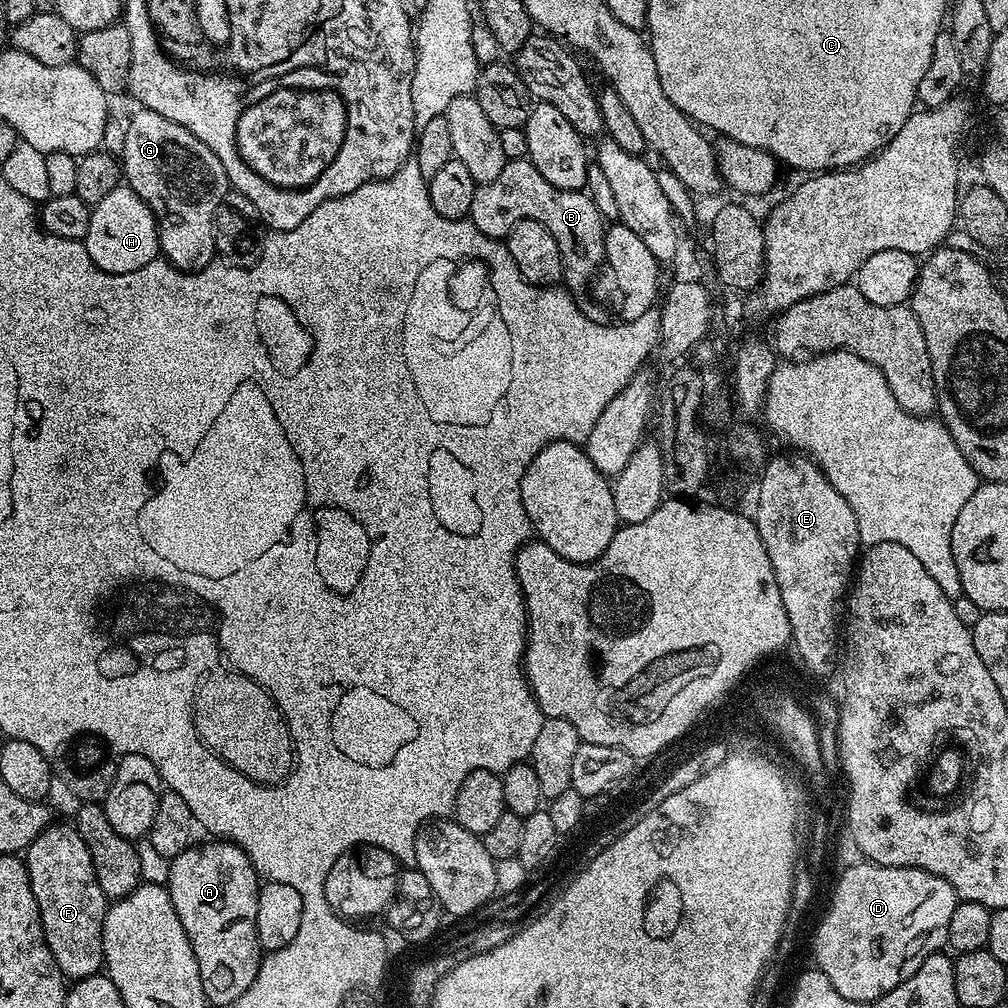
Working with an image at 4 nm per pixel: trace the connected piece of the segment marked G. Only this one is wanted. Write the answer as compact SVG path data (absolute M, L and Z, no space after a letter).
M140 108L126 120L122 176L127 187L133 188L156 215L163 259L181 272L199 272L213 263L217 255L216 214L225 203L224 191L229 191L230 185L222 162L214 158L214 150L206 142L198 142L178 122Z

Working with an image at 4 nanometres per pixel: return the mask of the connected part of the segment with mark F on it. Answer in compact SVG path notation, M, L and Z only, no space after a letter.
M53 823L26 849L26 863L30 886L40 907L44 937L58 970L72 982L97 975L104 968L102 926L110 901L98 886L86 842L71 823Z

